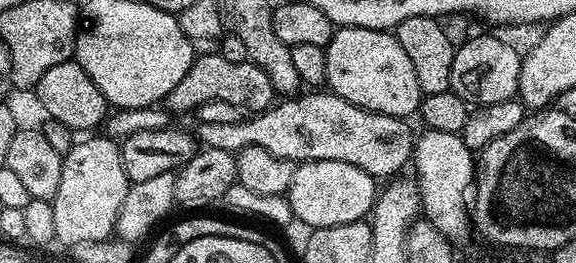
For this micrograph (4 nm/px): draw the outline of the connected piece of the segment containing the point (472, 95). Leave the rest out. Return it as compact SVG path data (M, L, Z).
M479 35L468 43L459 43L453 57L451 90L457 93L469 105L493 105L497 101L509 101L519 93L521 75L521 51L510 47L503 39L495 35Z

